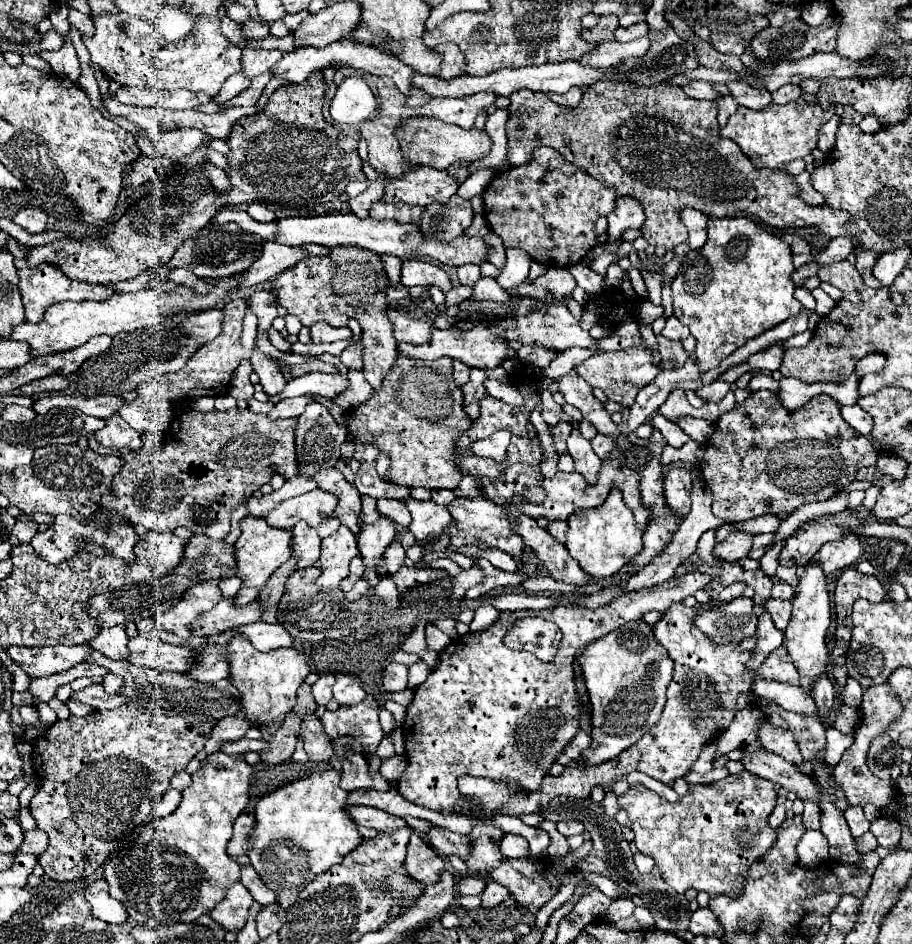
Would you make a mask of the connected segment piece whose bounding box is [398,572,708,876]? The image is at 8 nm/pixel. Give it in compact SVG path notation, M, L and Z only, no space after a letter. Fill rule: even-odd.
M694 572L686 574L676 580L668 580L654 588L644 588L632 594L626 594L624 598L618 598L610 606L604 606L600 610L580 610L570 604L570 600L560 600L552 610L534 612L534 610L520 610L520 612L502 612L500 618L484 632L468 632L464 636L454 638L450 642L440 658L436 668L428 674L426 682L420 684L414 690L414 700L406 708L406 718L402 724L404 738L406 738L406 760L408 768L402 774L398 782L398 792L424 808L442 812L442 814L462 814L472 818L476 824L472 826L470 838L470 854L464 860L470 874L476 876L490 876L494 868L500 866L504 860L504 854L500 852L500 840L504 836L504 830L494 824L496 814L486 814L480 804L464 800L458 792L456 780L464 774L470 776L482 776L492 782L506 782L510 786L516 786L520 792L534 792L540 790L542 780L550 774L550 766L556 762L556 758L564 752L564 748L570 744L570 740L576 736L576 730L580 730L580 702L578 692L574 684L574 658L576 652L580 652L584 646L588 646L592 640L618 630L626 622L640 620L640 616L648 610L660 610L664 612L676 602L682 602L684 598L692 596L696 590L700 590L704 584L708 584L706 574ZM536 616L554 622L562 630L562 642L558 648L558 654L552 662L540 662L532 654L510 650L504 644L506 632L522 618Z

